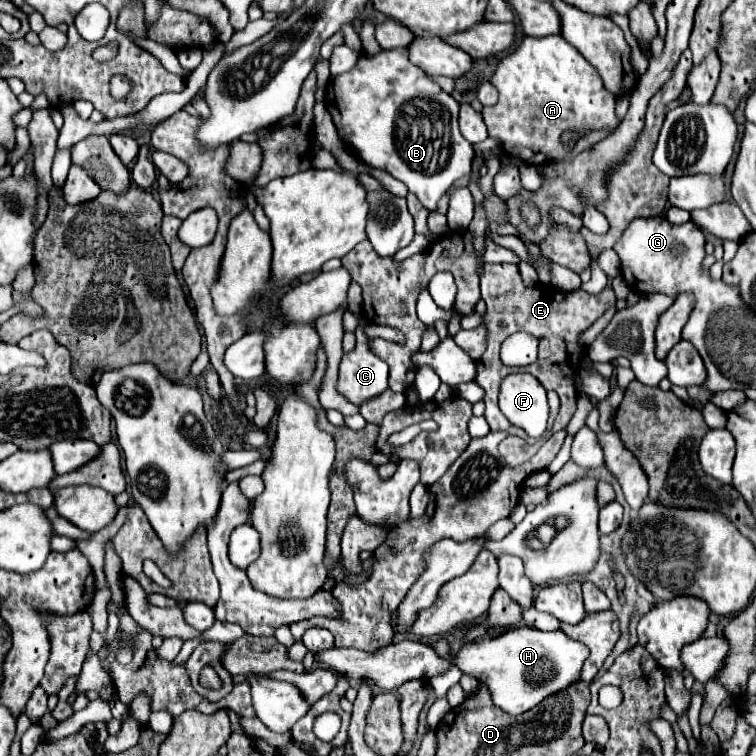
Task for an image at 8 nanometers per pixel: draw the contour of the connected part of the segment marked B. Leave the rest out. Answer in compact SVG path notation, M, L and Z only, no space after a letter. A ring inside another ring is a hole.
M409 48L381 50L373 56L363 52L353 70L335 76L329 82L329 90L333 92L335 102L335 108L329 110L333 112L339 136L343 136L341 140L345 140L345 144L363 162L375 168L383 168L393 178L401 180L427 210L435 210L439 198L447 192L447 188L457 178L471 172L473 146L459 132L459 102L447 92L443 92L439 84L433 82L423 70L409 62Z

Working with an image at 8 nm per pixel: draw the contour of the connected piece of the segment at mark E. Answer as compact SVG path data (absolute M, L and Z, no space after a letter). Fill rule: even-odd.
M485 264L483 274L481 274L481 296L487 304L487 314L483 324L487 326L489 332L489 344L481 360L477 360L477 376L475 382L485 390L485 418L495 430L495 400L499 392L499 384L507 374L513 372L529 372L533 374L545 390L555 390L561 400L559 416L553 424L553 432L563 430L571 416L575 414L575 404L577 404L577 388L573 386L575 372L579 370L581 358L583 358L583 346L577 344L577 338L581 332L585 332L597 318L605 314L609 306L615 304L615 292L611 286L607 286L601 294L593 296L583 290L567 292L565 296L555 292L553 288L543 290L541 286L535 288L525 288L519 268L515 264ZM515 332L527 332L535 338L539 338L539 358L529 364L529 366L505 366L499 360L499 348L503 340Z

